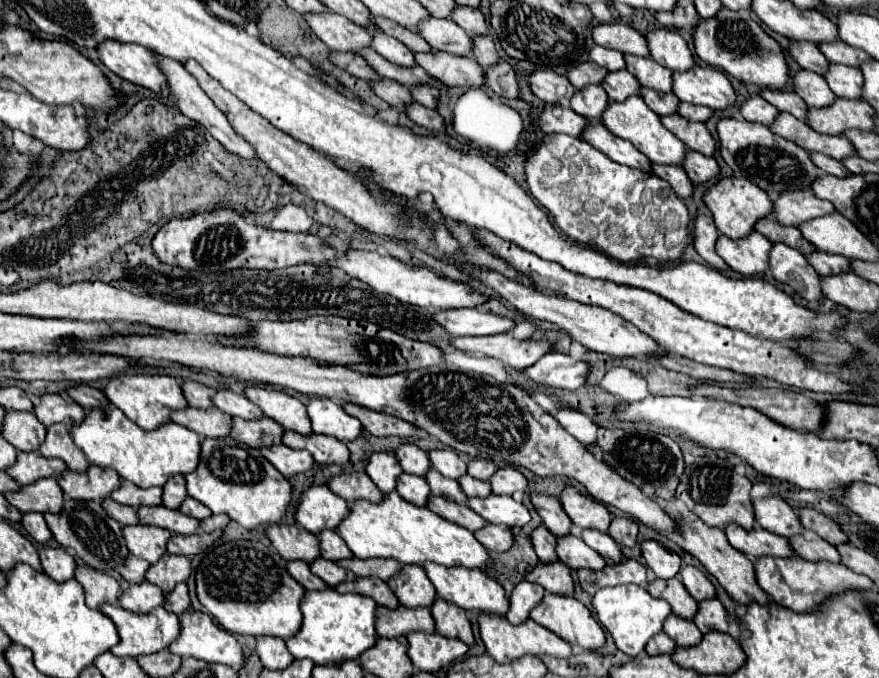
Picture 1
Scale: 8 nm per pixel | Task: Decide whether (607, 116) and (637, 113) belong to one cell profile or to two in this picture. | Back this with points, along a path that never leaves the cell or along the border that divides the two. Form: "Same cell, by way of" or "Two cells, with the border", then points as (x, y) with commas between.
Same cell, by way of (625, 109)

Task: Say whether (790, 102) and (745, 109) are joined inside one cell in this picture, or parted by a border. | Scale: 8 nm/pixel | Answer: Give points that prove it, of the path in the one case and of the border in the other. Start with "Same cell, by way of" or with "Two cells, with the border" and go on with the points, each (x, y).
Two cells, with the border (758, 96), (762, 96), (762, 99), (774, 105), (779, 112)

